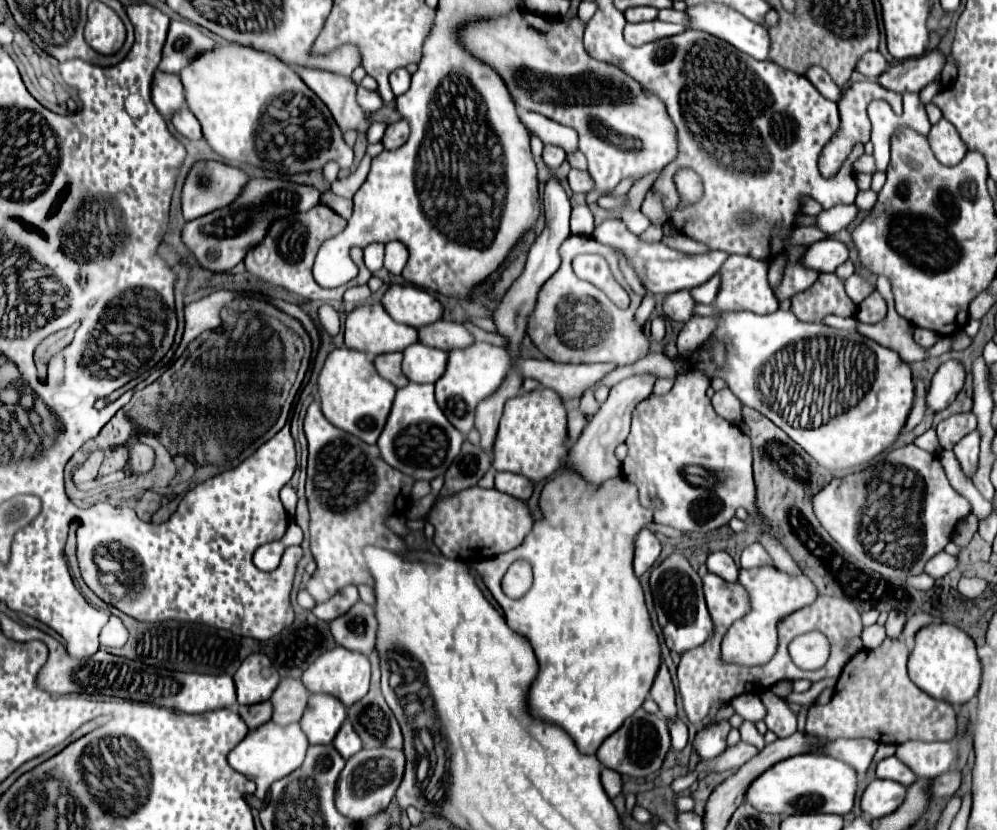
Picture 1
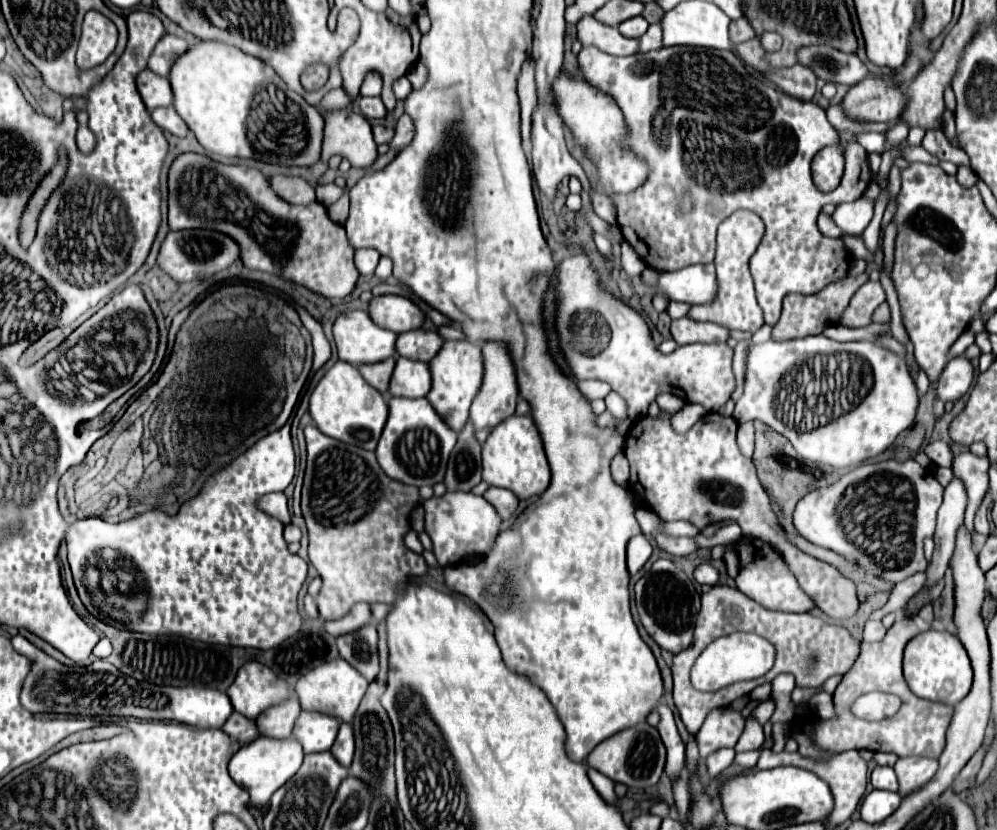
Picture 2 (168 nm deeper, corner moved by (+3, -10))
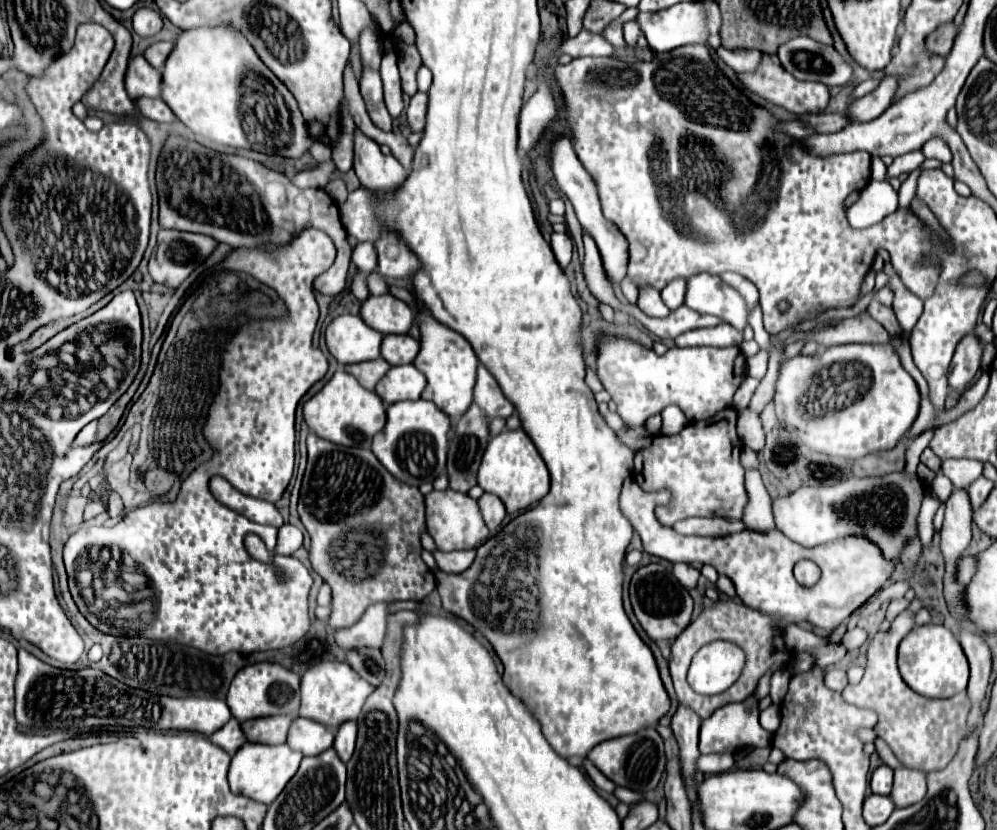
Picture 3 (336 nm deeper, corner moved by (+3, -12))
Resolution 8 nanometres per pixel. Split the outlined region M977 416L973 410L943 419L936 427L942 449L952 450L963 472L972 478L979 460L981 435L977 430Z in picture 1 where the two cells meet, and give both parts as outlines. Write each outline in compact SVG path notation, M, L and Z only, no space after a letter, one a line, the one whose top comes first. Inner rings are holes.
M973 410L957 413L943 419L936 427L936 434L942 449L953 450L960 439L977 427L977 416Z
M976 428L965 435L963 439L960 439L952 450L957 456L963 472L970 478L972 478L972 474L976 471L978 464L980 454L979 443L981 443L981 435Z

